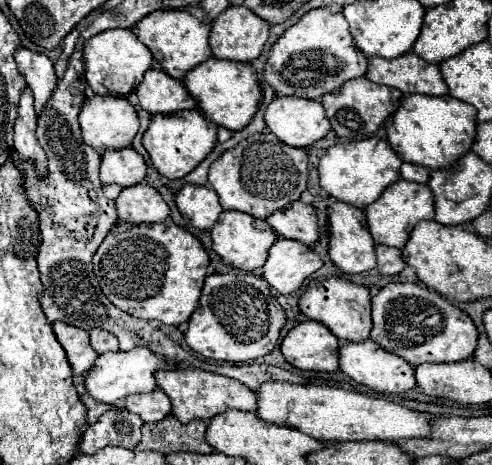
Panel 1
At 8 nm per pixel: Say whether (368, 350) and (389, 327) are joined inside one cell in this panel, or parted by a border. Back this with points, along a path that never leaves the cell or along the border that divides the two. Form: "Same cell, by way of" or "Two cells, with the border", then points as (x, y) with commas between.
Two cells, with the border (370, 337), (376, 344), (384, 348), (386, 352), (396, 354), (396, 356), (403, 358), (408, 364), (415, 367)

